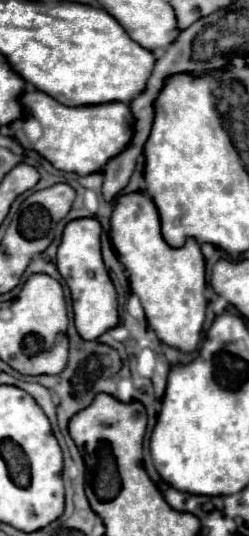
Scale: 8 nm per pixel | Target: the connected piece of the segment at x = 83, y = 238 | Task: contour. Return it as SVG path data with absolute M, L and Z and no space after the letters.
M95 218L71 220L57 248L57 268L65 278L75 310L75 326L83 338L99 338L103 332L119 324L117 292L101 258L101 224Z

